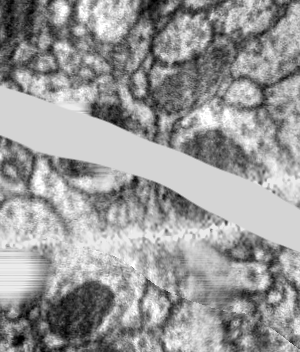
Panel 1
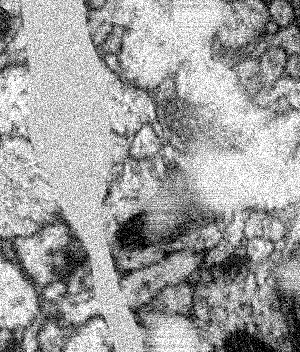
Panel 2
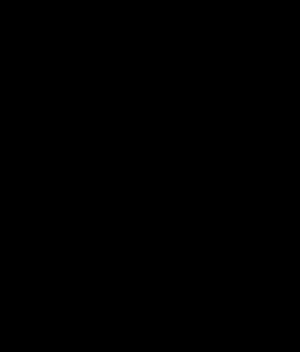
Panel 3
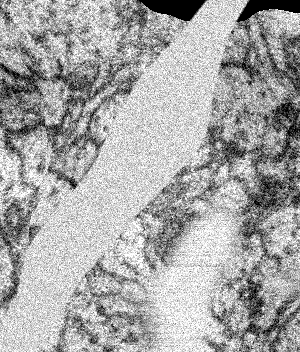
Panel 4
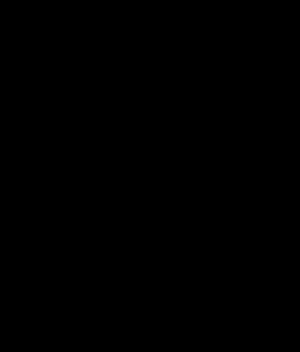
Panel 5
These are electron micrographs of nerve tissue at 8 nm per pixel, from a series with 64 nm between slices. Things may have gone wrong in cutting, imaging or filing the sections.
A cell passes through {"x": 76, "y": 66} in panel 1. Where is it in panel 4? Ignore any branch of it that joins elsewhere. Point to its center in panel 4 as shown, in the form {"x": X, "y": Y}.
{"x": 12, "y": 117}

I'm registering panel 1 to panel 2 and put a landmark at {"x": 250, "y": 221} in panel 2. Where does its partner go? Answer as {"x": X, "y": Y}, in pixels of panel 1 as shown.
{"x": 138, "y": 204}

